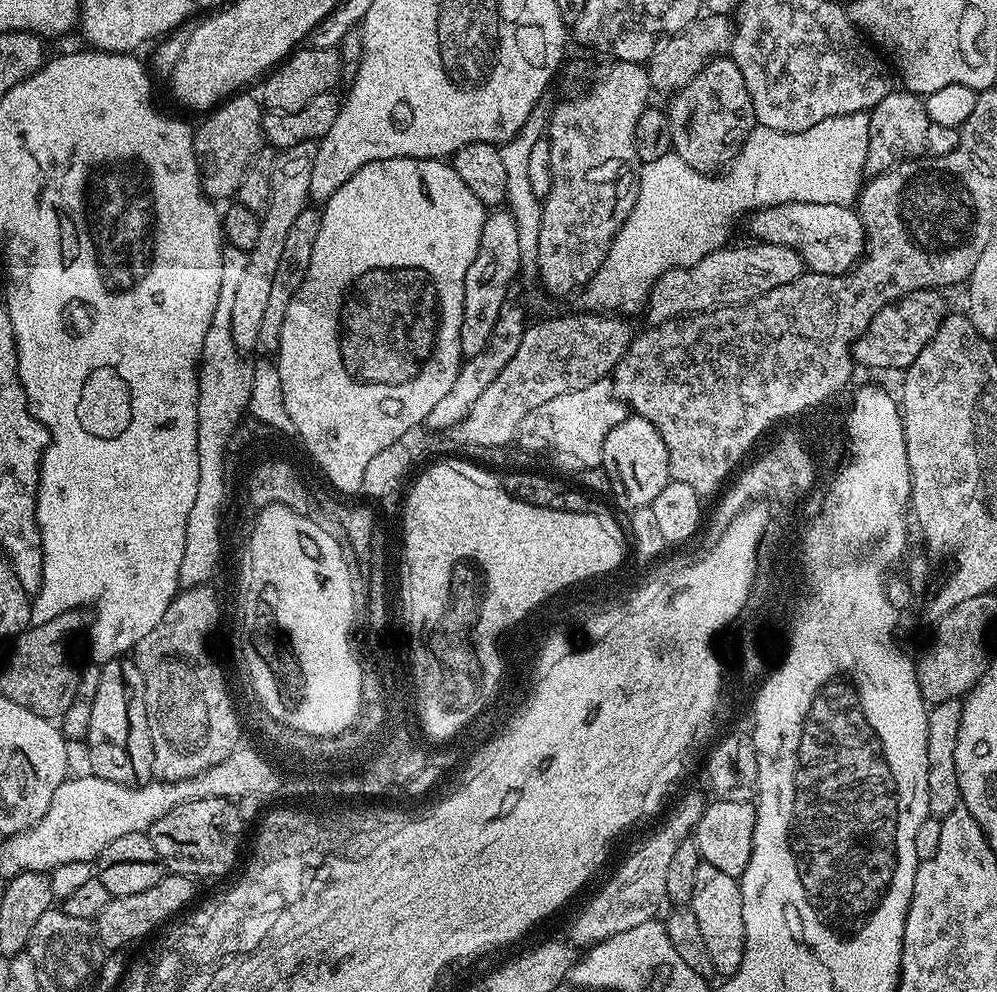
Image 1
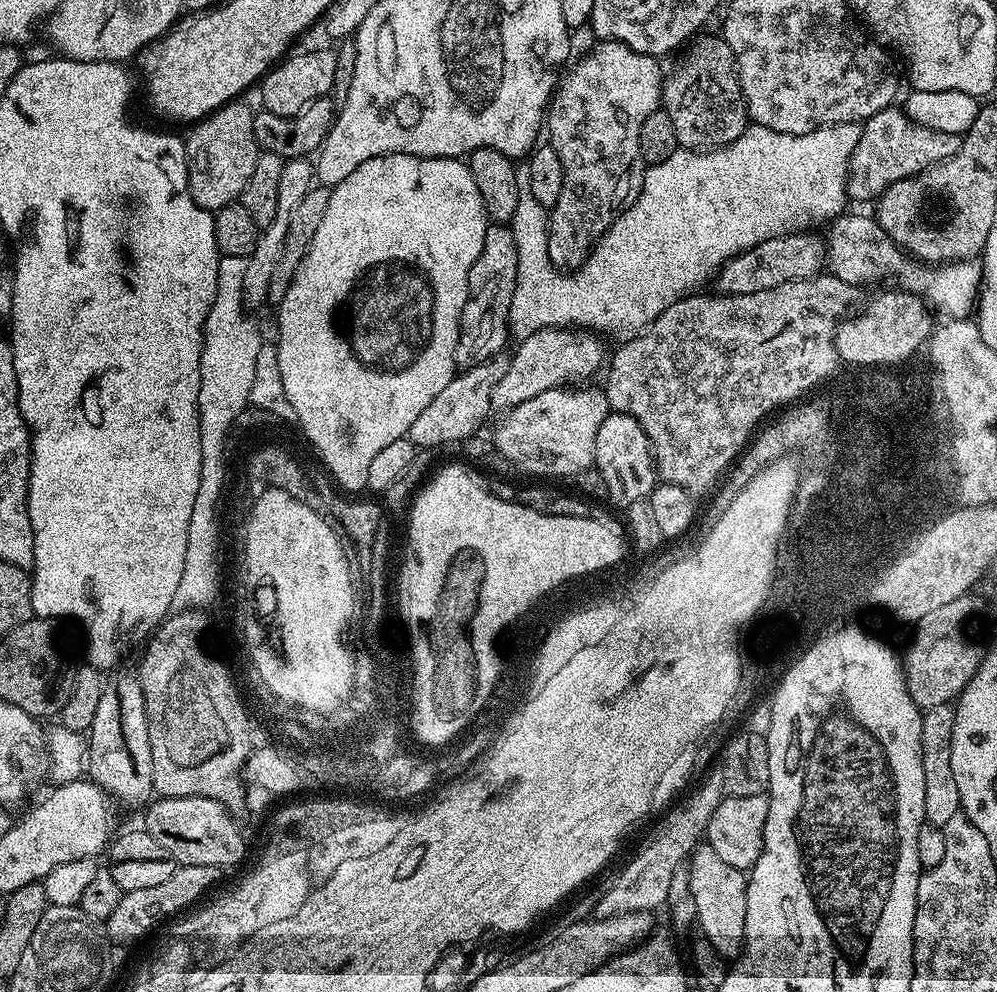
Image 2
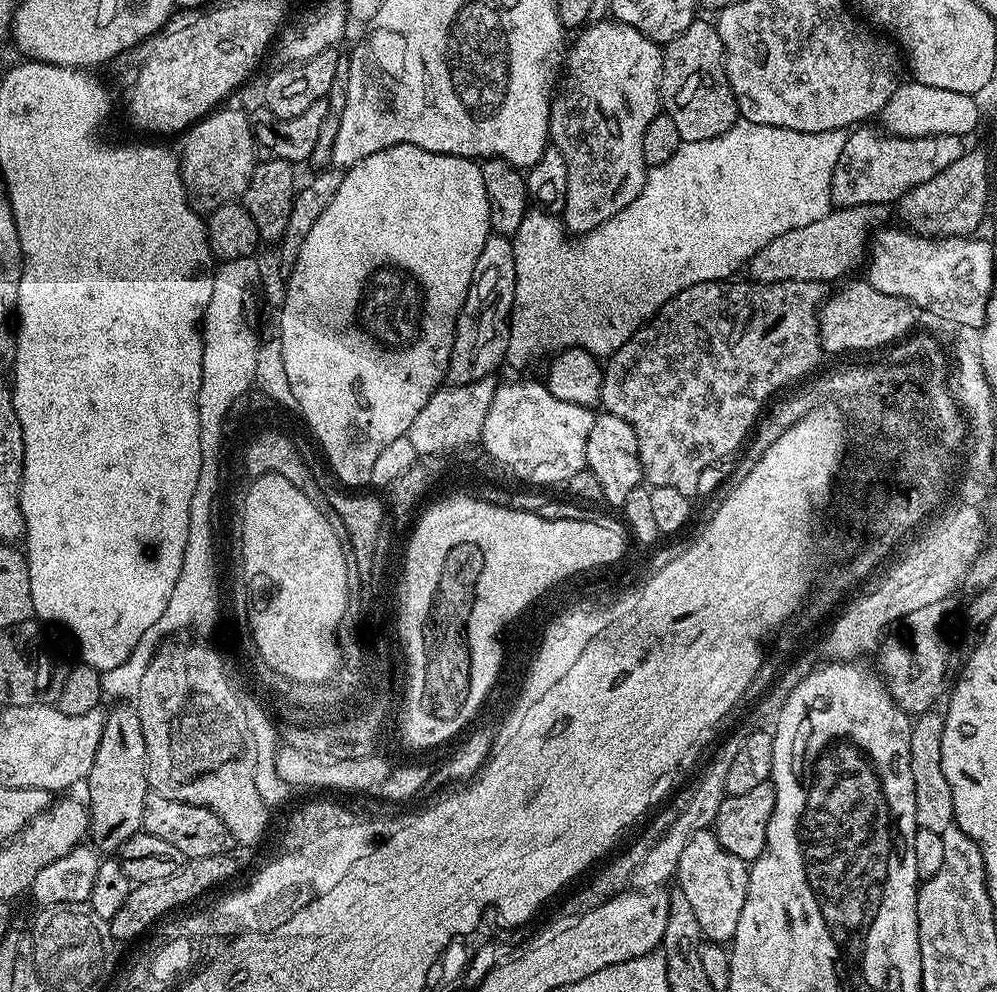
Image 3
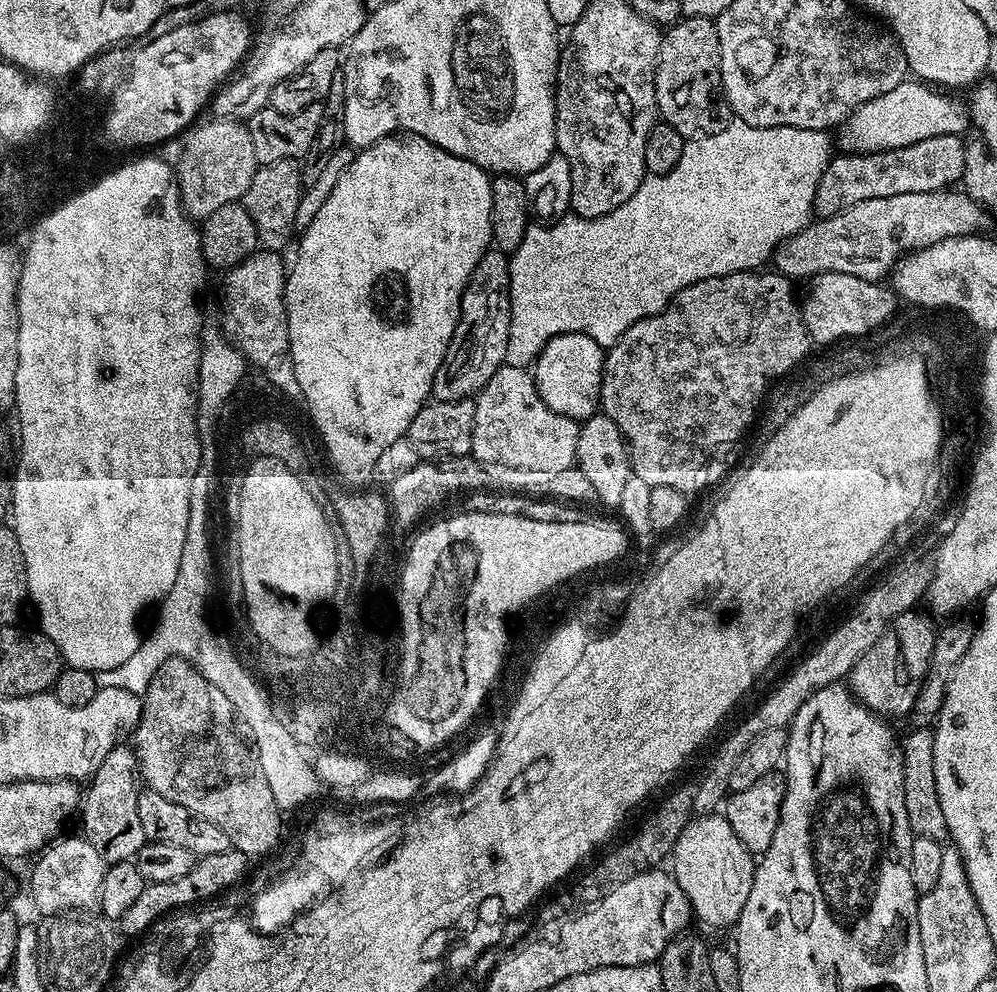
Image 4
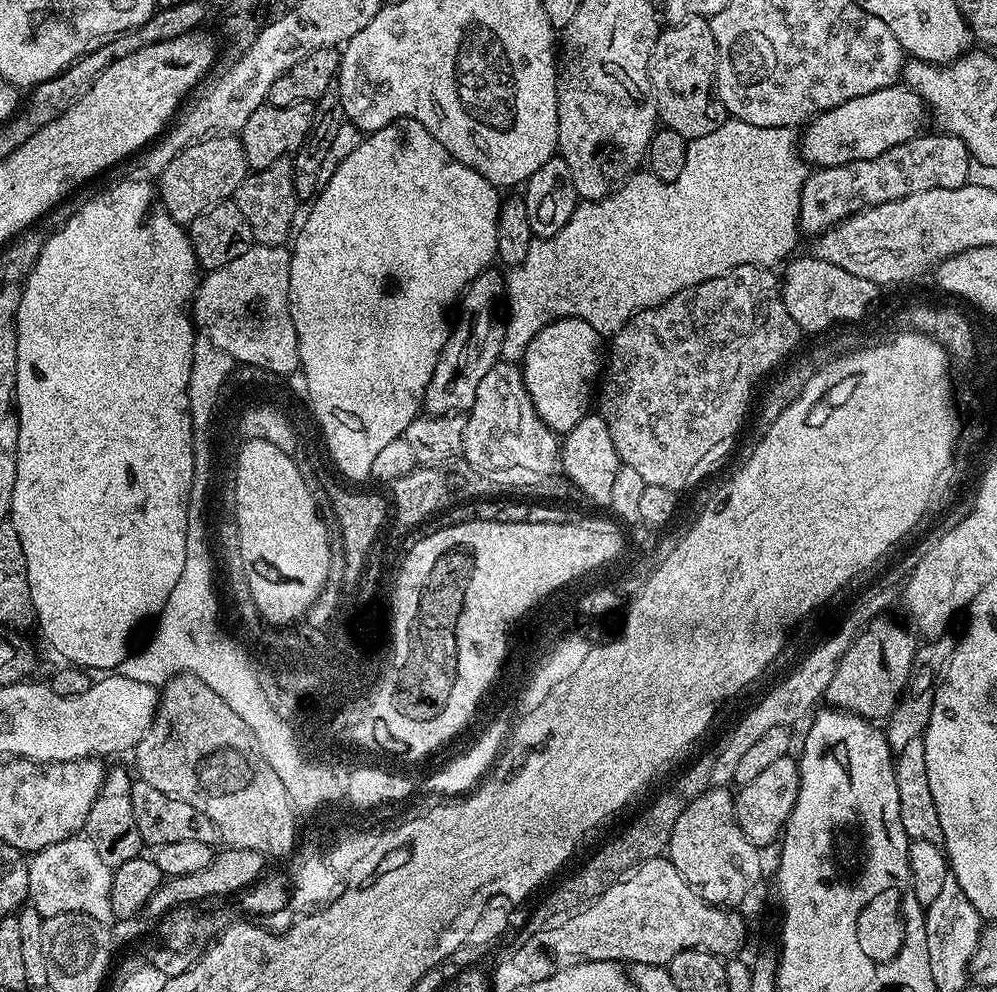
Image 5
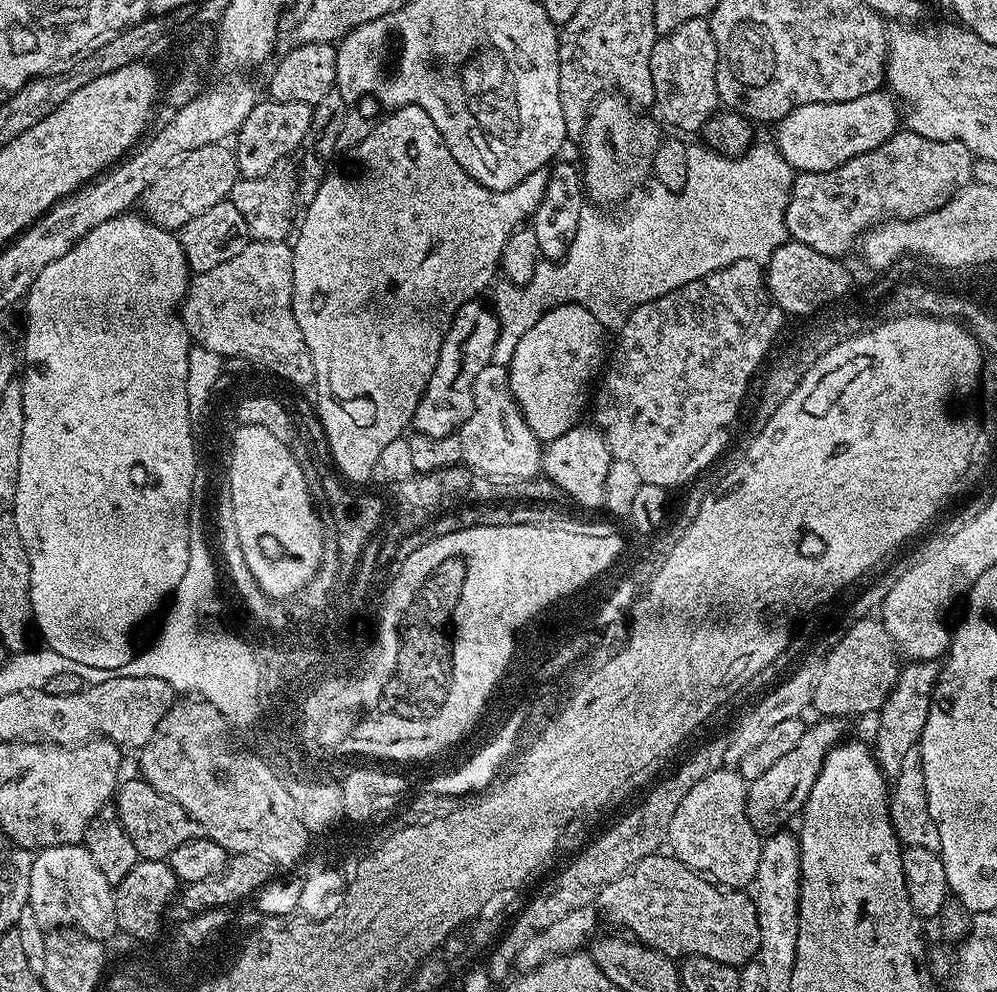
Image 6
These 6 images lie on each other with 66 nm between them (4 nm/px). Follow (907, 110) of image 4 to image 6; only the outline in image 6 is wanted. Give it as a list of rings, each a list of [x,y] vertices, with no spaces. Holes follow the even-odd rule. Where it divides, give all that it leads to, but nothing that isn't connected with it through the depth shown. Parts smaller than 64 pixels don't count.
[[[881,90],[862,94],[862,98],[850,98],[850,102],[798,106],[779,121],[778,147],[785,162],[797,173],[829,172],[850,158],[877,148],[894,135],[901,124],[902,112],[897,101],[887,91]]]

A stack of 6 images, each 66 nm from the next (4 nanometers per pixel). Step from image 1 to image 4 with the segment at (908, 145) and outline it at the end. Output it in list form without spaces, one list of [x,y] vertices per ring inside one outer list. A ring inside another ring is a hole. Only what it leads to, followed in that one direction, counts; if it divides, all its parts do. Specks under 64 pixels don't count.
[[[939,136],[914,142],[914,146],[895,148],[885,152],[863,154],[836,154],[828,161],[826,170],[816,187],[817,217],[833,216],[854,202],[866,202],[866,198],[890,198],[894,194],[915,192],[939,192],[965,175],[964,144],[960,136]]]

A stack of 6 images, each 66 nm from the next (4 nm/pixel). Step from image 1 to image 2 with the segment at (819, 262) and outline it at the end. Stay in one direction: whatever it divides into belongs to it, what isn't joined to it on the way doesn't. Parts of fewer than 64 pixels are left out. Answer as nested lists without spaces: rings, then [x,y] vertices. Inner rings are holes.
[[[841,214],[827,225],[826,264],[831,275],[853,286],[872,284],[875,280],[897,280],[903,291],[921,296],[929,309],[940,311],[948,320],[966,320],[973,315],[980,294],[979,259],[954,260],[933,266],[909,258],[904,249],[884,233],[879,219],[848,215]]]

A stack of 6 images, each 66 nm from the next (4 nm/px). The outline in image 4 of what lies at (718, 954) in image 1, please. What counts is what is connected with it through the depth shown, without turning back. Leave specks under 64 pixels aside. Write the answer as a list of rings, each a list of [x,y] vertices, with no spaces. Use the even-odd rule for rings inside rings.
[[[700,814],[689,819],[672,848],[671,864],[670,874],[678,882],[682,894],[686,894],[693,913],[712,928],[731,929],[742,914],[742,906],[746,906],[746,898],[750,898],[757,861],[753,853],[738,842],[726,817]]]

